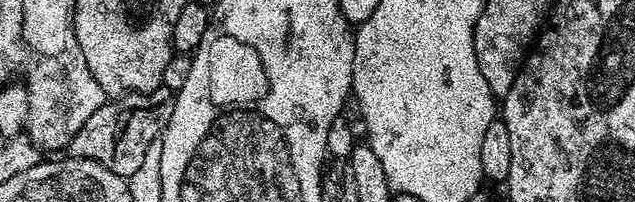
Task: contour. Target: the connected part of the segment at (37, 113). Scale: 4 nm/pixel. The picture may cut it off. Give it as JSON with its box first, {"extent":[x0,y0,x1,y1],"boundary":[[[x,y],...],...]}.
{"extent":[27,55,107,154],"boundary":[[[81,55],[72,57],[75,66],[69,66],[71,70],[61,76],[61,82],[57,86],[27,86],[35,88],[29,90],[29,118],[27,121],[27,135],[39,149],[49,154],[57,154],[60,150],[68,149],[71,138],[79,134],[79,129],[95,110],[99,110],[107,102],[107,94],[99,82],[91,74],[87,62]]]}

